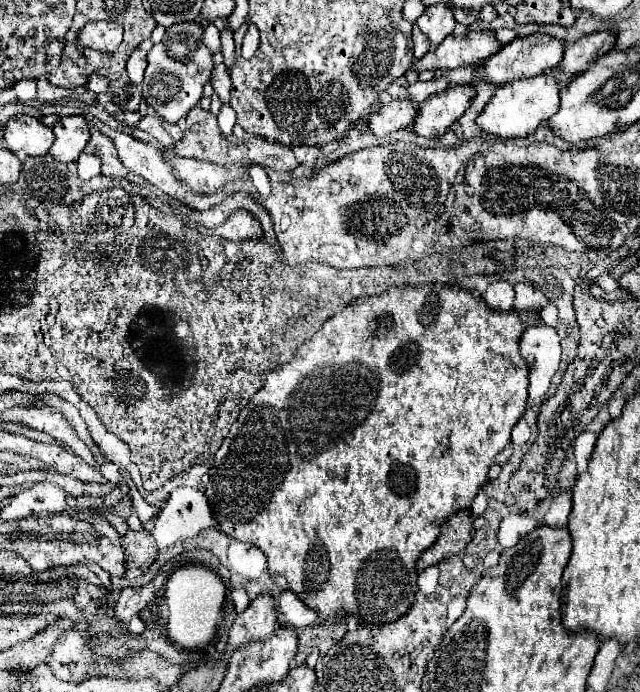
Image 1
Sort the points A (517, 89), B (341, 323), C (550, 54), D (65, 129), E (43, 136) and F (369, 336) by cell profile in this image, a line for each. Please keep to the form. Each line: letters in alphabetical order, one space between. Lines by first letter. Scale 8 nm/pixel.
A
B F
C
D
E

